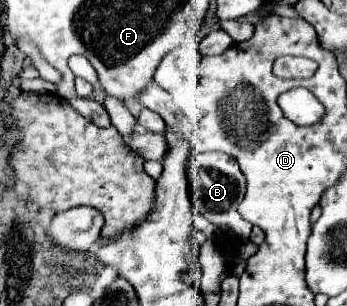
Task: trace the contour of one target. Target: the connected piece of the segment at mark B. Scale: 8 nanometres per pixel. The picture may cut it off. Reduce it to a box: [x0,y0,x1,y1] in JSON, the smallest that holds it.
[190,153,252,239]

